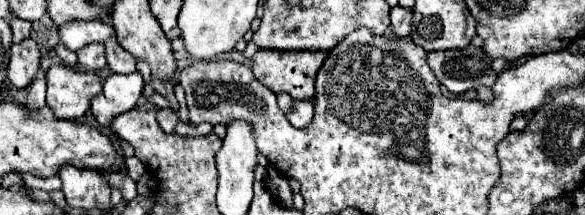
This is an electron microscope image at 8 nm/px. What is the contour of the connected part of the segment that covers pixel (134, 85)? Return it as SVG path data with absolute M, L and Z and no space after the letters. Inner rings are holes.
M139 72L133 74L111 74L101 94L91 100L91 110L101 126L111 126L111 122L131 108L137 106L143 92L143 78Z

